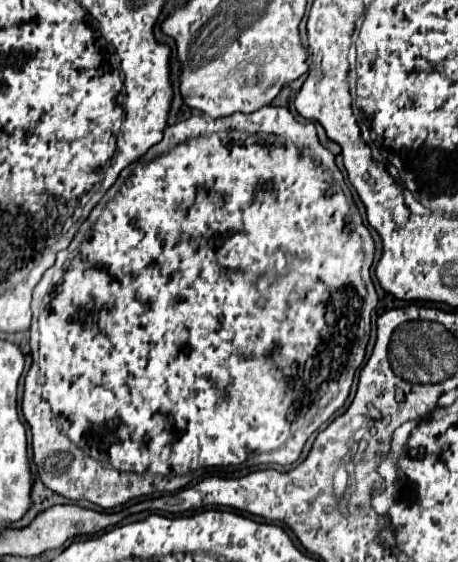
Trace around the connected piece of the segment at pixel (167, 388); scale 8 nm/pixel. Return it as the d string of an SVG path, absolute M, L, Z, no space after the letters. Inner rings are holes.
M273 105L261 107L261 109L257 109L257 111L249 113L249 115L233 113L233 115L229 115L229 117L220 117L215 120L205 114L192 115L189 119L177 123L177 125L167 126L165 133L163 133L163 139L151 147L141 157L140 161L135 161L135 163L126 167L120 173L115 184L91 211L81 227L83 227L87 221L89 221L89 225L91 225L91 233L79 243L77 251L73 251L73 255L67 257L67 261L65 261L65 273L63 273L63 277L55 283L53 293L51 293L51 301L45 305L43 313L39 315L39 333L41 333L41 337L39 337L39 349L37 349L39 359L37 359L37 365L35 365L35 363L31 365L31 369L29 369L29 373L27 373L27 379L25 379L23 413L25 413L25 419L27 419L29 425L31 425L31 433L33 433L33 457L35 457L35 465L37 465L37 471L39 471L41 481L43 481L49 489L53 489L55 493L59 493L59 495L63 495L63 497L67 497L67 499L71 499L71 501L85 499L85 501L91 501L91 503L95 503L95 505L99 505L99 507L103 507L103 509L113 509L113 507L125 505L127 501L131 501L131 499L135 499L135 497L145 497L145 495L151 495L151 493L155 493L155 491L159 491L159 493L179 491L181 487L185 487L185 485L191 483L191 479L195 477L195 473L197 473L199 469L241 465L241 463L245 463L247 459L249 459L252 467L266 464L291 465L291 463L295 463L295 461L299 459L301 451L303 451L303 445L305 445L307 439L311 437L311 433L317 431L319 425L325 423L325 421L347 401L355 377L355 371L359 369L365 359L366 347L371 332L371 316L379 303L370 272L375 257L375 243L373 243L370 232L362 221L349 188L343 183L343 174L336 165L335 156L320 143L317 133L315 133L315 125L313 125L313 123L299 123L299 121L289 113L289 109L285 109L285 107L273 107ZM295 435L299 435L299 437L303 435L303 437L301 437L303 441L295 443L295 441L293 441Z

